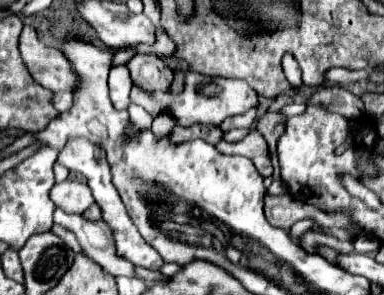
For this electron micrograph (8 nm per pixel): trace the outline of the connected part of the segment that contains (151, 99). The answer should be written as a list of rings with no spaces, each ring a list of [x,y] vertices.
[[[186,72],[186,88],[178,96],[174,96],[170,92],[148,94],[148,92],[140,90],[138,86],[134,86],[130,98],[132,98],[132,102],[136,102],[142,108],[146,108],[152,116],[156,116],[164,108],[170,108],[170,112],[176,116],[180,126],[192,126],[194,122],[200,122],[200,124],[222,124],[224,118],[236,116],[236,114],[244,114],[250,108],[258,106],[258,94],[246,84],[246,80],[210,78],[210,76],[202,76],[202,74],[196,74],[196,72]]]

